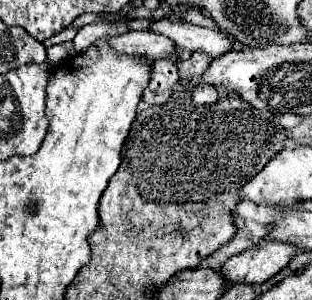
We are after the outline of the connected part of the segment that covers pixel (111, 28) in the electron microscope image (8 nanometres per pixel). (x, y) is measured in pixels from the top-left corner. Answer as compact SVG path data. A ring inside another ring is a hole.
M103 21L103 23L91 23L91 25L85 25L85 27L79 29L79 33L77 33L75 39L73 39L75 53L85 51L85 47L89 47L91 43L95 43L95 41L101 39L101 37L121 35L121 33L127 33L127 31L129 31L129 25L123 23L123 21L117 21L117 23Z

